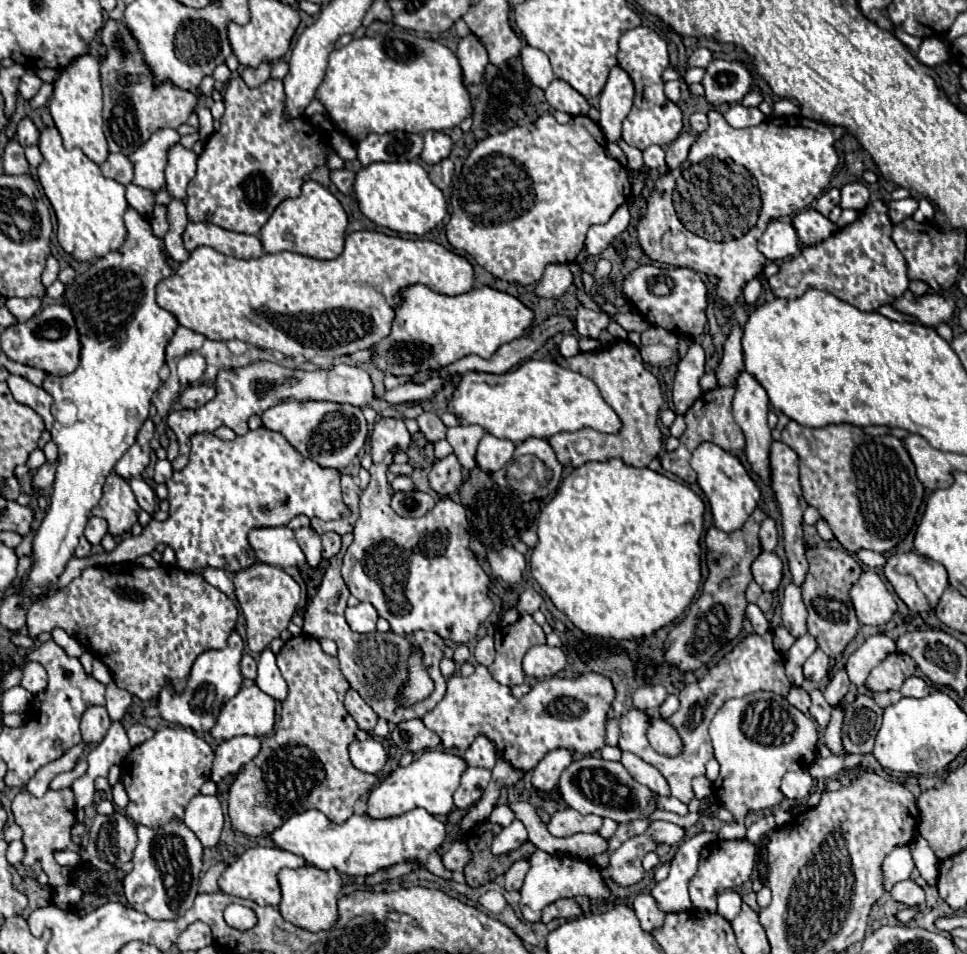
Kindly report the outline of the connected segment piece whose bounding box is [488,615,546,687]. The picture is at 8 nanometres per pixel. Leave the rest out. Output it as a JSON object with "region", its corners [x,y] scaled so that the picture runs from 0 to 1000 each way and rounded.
{"region":[[[540,645],[532,655],[517,657],[511,664],[511,672],[513,693],[505,699],[505,703],[515,716],[529,720],[542,714],[540,689],[550,676],[565,674],[565,666],[550,645]]]}

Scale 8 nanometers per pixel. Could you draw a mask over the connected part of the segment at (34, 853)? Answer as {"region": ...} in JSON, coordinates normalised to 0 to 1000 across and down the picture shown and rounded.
{"region":[[[64,827],[64,829],[48,829],[46,835],[37,838],[31,831],[23,829],[14,835],[12,840],[12,852],[17,863],[25,869],[25,877],[23,884],[27,888],[25,892],[25,907],[31,909],[37,903],[41,903],[44,913],[51,920],[51,928],[59,930],[68,926],[63,915],[63,908],[54,900],[56,892],[64,892],[72,886],[72,869],[79,861],[79,842],[77,842],[77,831],[72,827]]]}

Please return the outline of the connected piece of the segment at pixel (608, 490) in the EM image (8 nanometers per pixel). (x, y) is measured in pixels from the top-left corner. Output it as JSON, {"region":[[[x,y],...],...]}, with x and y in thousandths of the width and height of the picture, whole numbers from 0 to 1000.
{"region":[[[631,481],[625,485],[606,485],[592,494],[579,508],[577,517],[571,521],[571,525],[560,534],[558,546],[556,546],[556,569],[550,578],[548,586],[548,596],[560,619],[569,626],[569,630],[579,638],[602,664],[606,666],[616,666],[616,668],[627,668],[627,670],[660,670],[660,668],[670,668],[683,657],[699,651],[716,632],[722,615],[724,615],[724,563],[728,557],[728,525],[724,519],[720,519],[714,510],[709,510],[703,504],[691,502],[689,498],[683,498],[678,494],[672,494],[670,490],[658,492],[645,487],[641,481]]]}

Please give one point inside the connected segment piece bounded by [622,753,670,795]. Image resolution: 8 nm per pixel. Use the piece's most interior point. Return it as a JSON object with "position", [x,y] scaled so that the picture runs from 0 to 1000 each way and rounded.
{"position":[665,810]}

